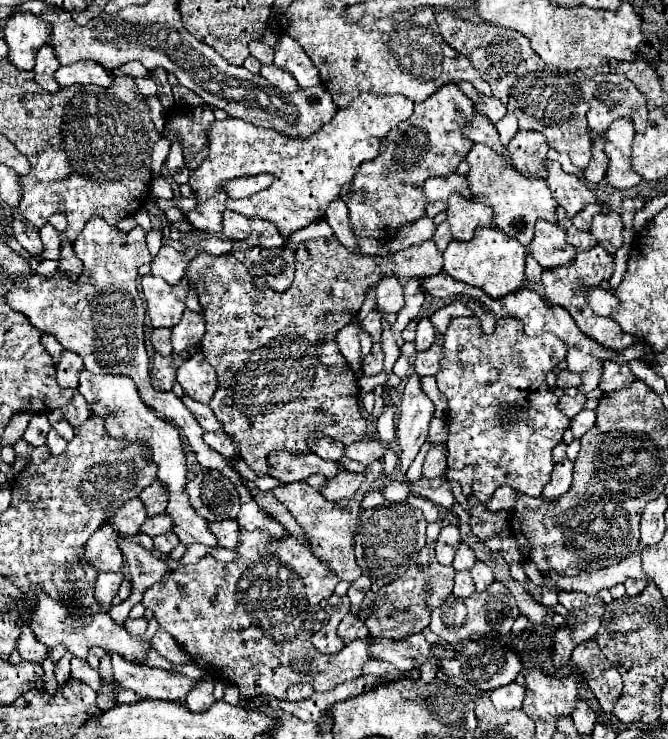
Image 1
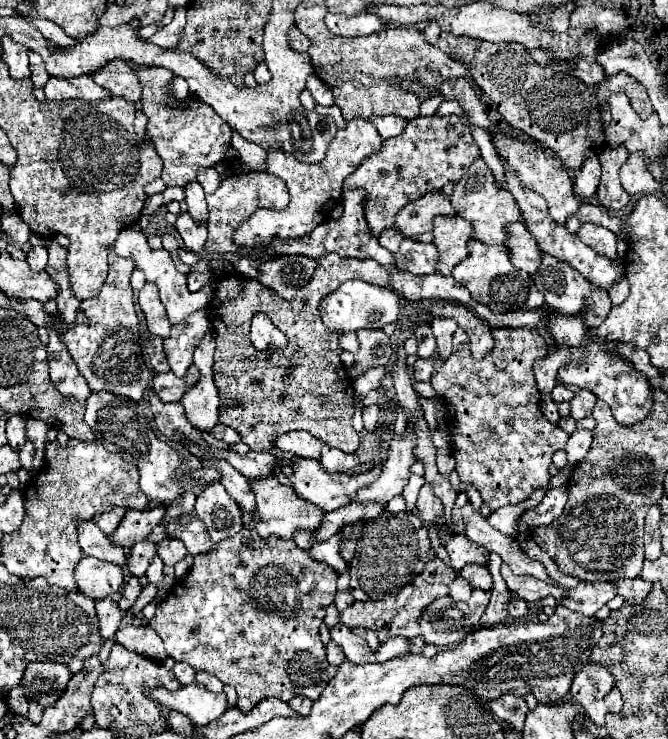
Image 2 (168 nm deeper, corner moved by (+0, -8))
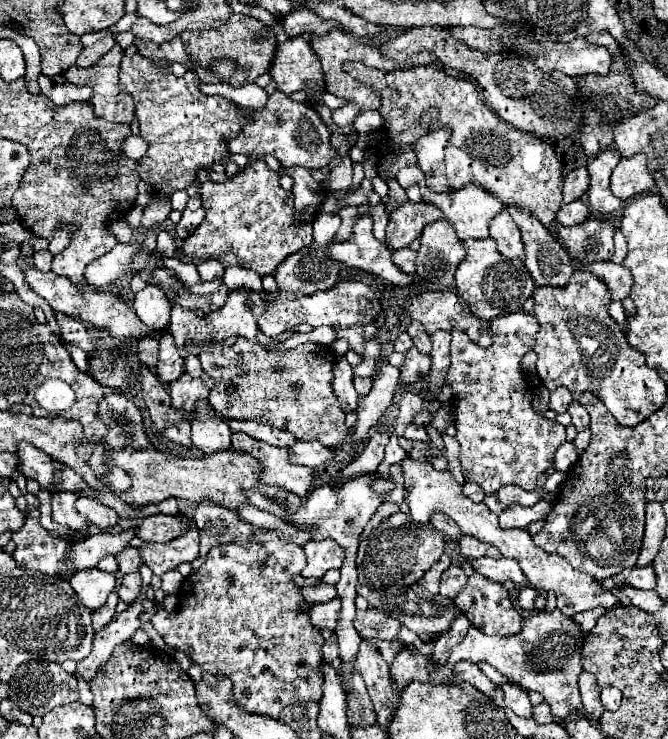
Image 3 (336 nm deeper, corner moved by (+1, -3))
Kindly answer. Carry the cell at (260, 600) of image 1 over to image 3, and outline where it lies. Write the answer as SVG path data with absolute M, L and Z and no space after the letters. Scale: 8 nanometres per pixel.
M255 529L249 545L223 543L211 547L201 569L183 581L177 593L177 609L167 613L159 605L151 623L169 647L183 651L193 663L215 665L221 675L231 679L235 703L241 709L277 719L281 709L295 701L317 701L323 691L323 637L303 609L309 603L303 599L301 587L293 581L303 567L303 547L281 541L275 531Z

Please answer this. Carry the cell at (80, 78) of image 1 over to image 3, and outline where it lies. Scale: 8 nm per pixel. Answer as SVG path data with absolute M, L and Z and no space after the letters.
M39 75L39 87L45 97L49 97L55 105L67 105L73 101L89 101L93 89L89 85L73 85L63 79L63 75L47 77Z

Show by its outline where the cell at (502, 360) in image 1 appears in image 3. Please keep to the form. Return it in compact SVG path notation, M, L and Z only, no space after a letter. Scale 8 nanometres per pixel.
M523 311L499 315L491 321L491 333L493 345L483 349L465 331L451 331L451 365L445 385L453 391L455 437L461 443L463 477L477 483L485 495L493 495L505 485L533 491L537 475L553 465L557 447L565 443L565 427L533 409L533 383L521 369L523 355L535 347L537 319Z

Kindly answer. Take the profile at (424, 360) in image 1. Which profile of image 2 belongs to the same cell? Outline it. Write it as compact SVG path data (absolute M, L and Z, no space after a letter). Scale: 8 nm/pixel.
M418 358L414 362L414 378L416 380L430 380L434 372L434 360L432 358Z

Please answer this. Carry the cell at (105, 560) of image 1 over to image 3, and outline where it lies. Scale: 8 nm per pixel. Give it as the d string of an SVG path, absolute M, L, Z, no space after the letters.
M83 569L77 571L69 583L81 597L83 605L89 609L99 609L105 603L107 595L115 589L115 575L99 569Z

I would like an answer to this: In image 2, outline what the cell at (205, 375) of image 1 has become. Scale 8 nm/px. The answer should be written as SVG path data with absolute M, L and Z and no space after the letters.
M202 374L200 382L184 394L182 404L186 408L188 422L200 432L210 432L218 424L218 406L220 406L212 374Z

